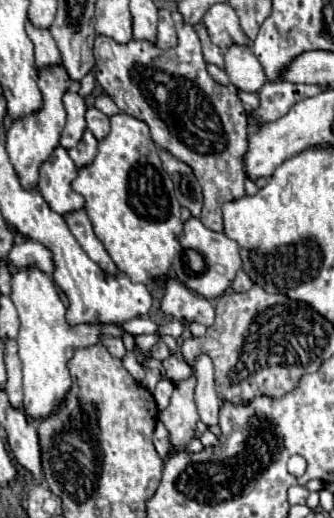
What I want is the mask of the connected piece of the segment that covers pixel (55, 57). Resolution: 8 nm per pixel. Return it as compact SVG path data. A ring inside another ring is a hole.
M26 21L26 33L36 49L36 67L48 67L60 63L60 51L54 45L54 37L50 37L48 29L38 29L30 21Z

